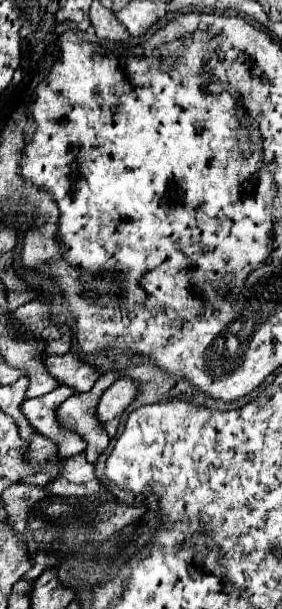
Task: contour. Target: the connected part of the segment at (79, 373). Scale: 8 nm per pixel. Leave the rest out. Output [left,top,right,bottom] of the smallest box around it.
[43,353,99,393]

